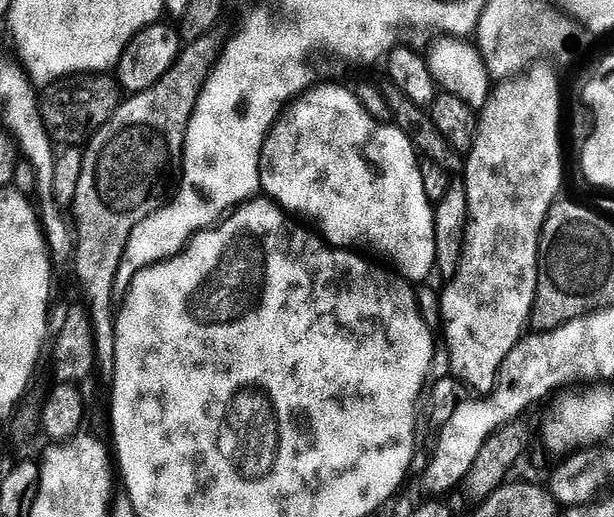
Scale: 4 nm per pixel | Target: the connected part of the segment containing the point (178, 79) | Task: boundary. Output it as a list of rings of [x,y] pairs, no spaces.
[[[213,33],[189,42],[166,77],[150,89],[129,94],[114,117],[110,117],[83,148],[82,177],[78,177],[70,215],[75,223],[74,268],[88,302],[89,316],[96,317],[100,311],[99,295],[104,295],[106,306],[117,306],[116,282],[126,245],[134,229],[162,206],[161,200],[173,190],[172,182],[181,178],[190,117],[208,74],[220,60],[222,39],[218,36]]]

